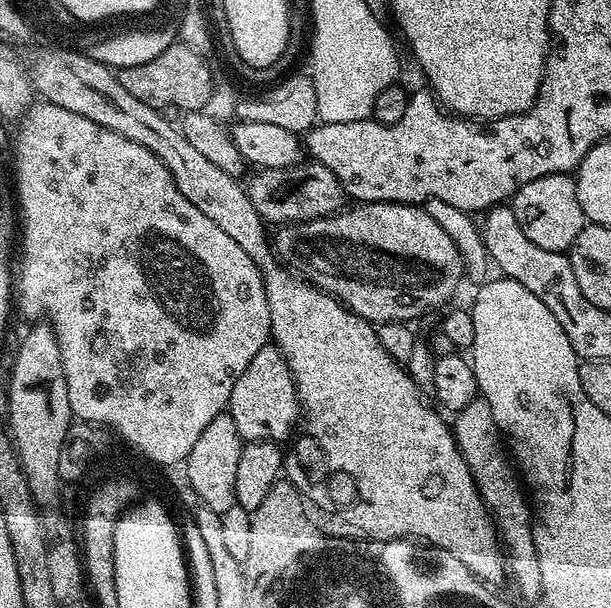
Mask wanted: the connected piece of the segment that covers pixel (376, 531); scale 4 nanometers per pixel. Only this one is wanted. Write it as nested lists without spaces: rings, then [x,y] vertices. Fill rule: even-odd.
[[[62,47],[42,51],[28,63],[28,74],[35,92],[45,102],[60,105],[60,109],[68,109],[68,113],[80,113],[80,117],[88,117],[88,121],[96,121],[101,127],[112,129],[128,137],[128,141],[136,141],[144,145],[144,149],[156,153],[172,173],[176,189],[180,189],[180,193],[184,193],[184,197],[188,197],[204,217],[212,217],[212,221],[216,221],[216,225],[220,225],[220,229],[224,229],[224,233],[228,233],[228,237],[232,237],[232,241],[252,257],[266,286],[273,346],[282,354],[292,373],[301,418],[304,423],[306,419],[306,431],[318,450],[302,451],[298,455],[298,476],[293,476],[292,482],[300,494],[310,497],[313,493],[314,467],[319,467],[328,478],[339,479],[346,486],[334,495],[334,519],[343,528],[351,526],[358,529],[361,536],[375,540],[409,540],[419,535],[435,543],[438,551],[447,551],[452,553],[452,557],[464,561],[470,572],[483,583],[498,585],[494,583],[507,582],[507,558],[498,529],[456,445],[451,424],[447,420],[445,423],[437,415],[439,412],[422,398],[405,366],[394,359],[384,345],[380,345],[375,324],[352,313],[339,299],[306,282],[279,262],[272,250],[268,231],[266,235],[267,224],[260,213],[256,213],[256,205],[252,205],[245,186],[190,145],[177,122],[169,123],[159,108],[144,105],[144,101],[132,97],[132,93],[120,85],[117,74],[100,61],[93,60],[89,53],[82,52],[81,55]]]

